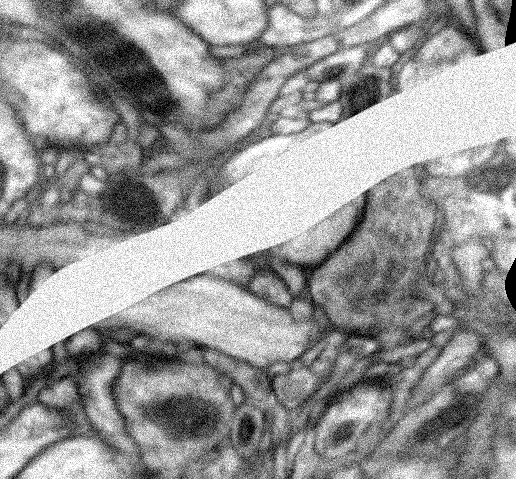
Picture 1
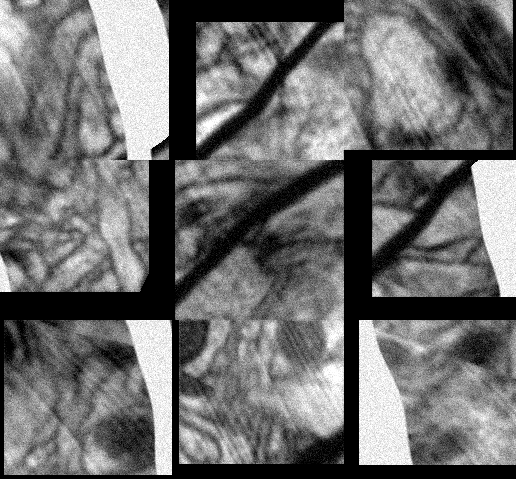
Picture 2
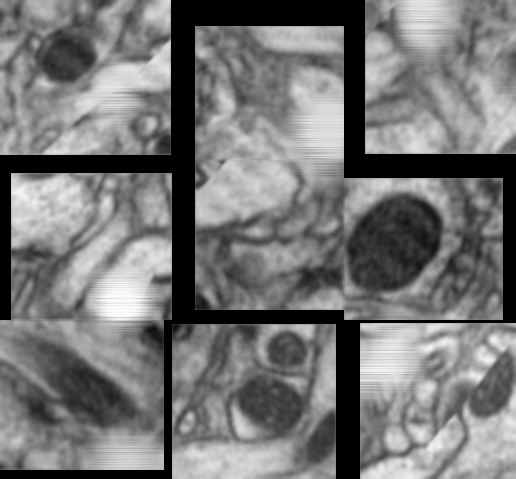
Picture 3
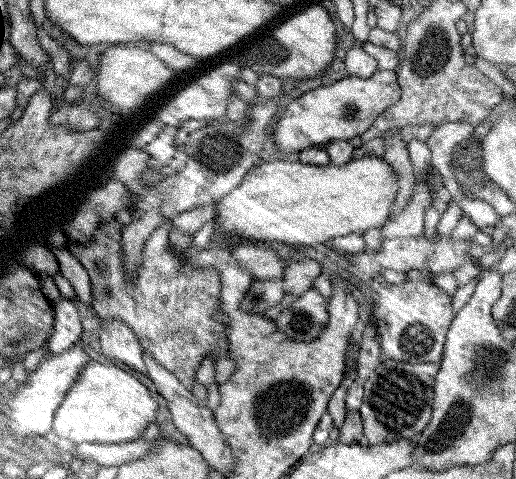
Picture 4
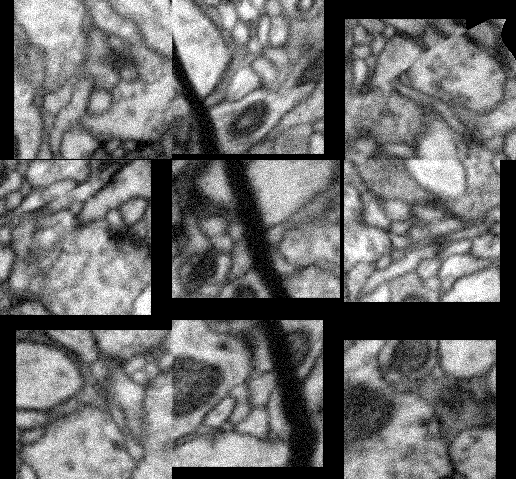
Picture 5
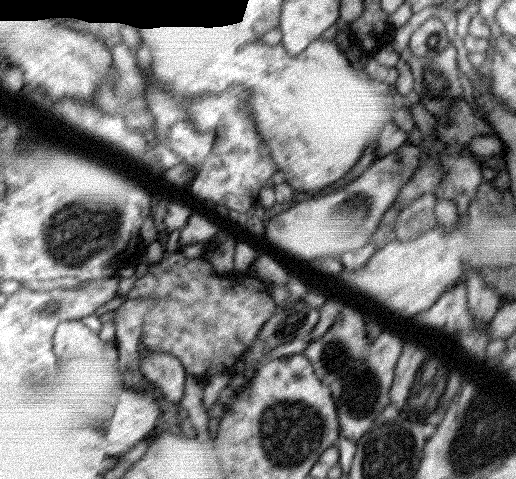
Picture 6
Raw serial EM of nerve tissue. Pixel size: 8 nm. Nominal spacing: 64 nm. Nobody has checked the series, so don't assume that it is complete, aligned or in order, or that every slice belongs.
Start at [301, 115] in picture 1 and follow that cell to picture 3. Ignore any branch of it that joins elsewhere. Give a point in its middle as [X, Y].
[395, 412]

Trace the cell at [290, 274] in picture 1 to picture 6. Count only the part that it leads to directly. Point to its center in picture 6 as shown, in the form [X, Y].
[353, 259]

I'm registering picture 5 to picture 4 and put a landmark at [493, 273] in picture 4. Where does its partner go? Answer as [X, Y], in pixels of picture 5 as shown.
[391, 274]

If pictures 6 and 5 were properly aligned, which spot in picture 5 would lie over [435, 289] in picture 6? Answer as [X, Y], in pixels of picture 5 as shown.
[329, 185]

